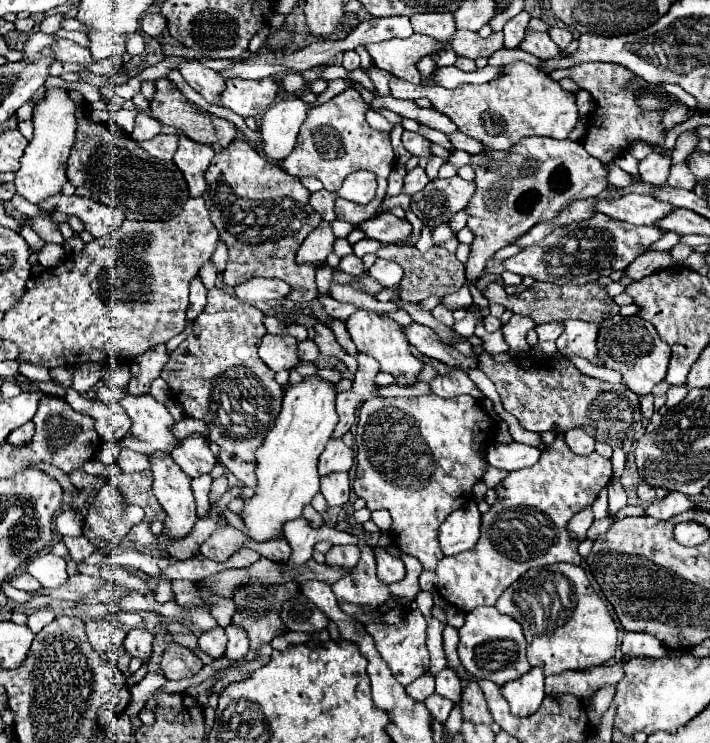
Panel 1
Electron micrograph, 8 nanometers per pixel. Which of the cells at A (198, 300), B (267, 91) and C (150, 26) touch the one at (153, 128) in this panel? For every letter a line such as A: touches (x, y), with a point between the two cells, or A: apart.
A: apart
B: apart
C: apart

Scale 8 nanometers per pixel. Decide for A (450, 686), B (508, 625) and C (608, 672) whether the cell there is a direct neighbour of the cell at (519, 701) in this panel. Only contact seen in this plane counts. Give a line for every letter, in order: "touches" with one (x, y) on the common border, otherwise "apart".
A: apart
B: touches (516, 677)
C: touches (543, 686)

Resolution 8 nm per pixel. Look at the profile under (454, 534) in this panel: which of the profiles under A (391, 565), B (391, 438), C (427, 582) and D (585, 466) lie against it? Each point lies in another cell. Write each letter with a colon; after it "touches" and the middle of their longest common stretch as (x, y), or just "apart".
A: apart
B: touches (443, 521)
C: apart
D: touches (475, 542)

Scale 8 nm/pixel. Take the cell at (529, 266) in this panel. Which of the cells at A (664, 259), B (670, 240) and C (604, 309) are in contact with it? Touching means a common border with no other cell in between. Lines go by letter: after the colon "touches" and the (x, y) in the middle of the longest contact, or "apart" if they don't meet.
A: touches (636, 257)
B: touches (657, 240)
C: touches (565, 284)

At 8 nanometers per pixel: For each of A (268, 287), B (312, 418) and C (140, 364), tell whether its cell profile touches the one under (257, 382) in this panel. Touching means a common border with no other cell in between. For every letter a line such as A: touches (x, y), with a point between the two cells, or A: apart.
A: touches (243, 301)
B: touches (263, 439)
C: touches (164, 365)

